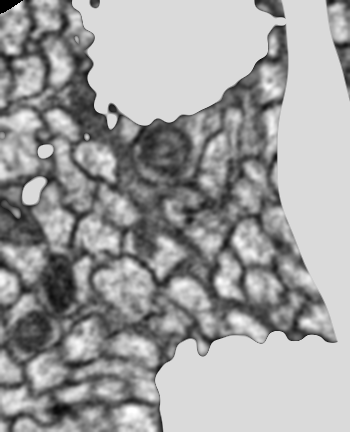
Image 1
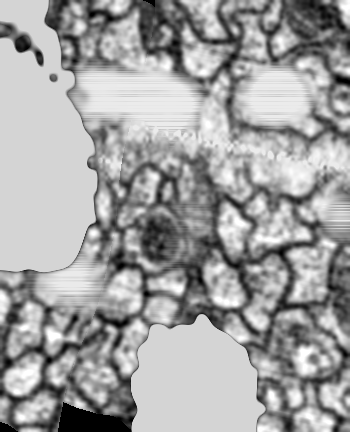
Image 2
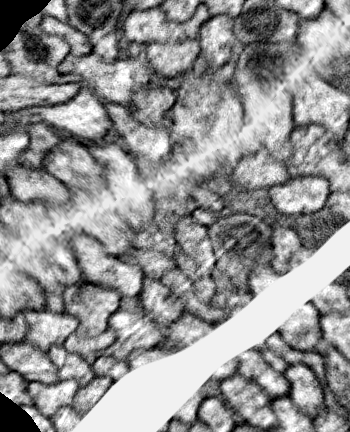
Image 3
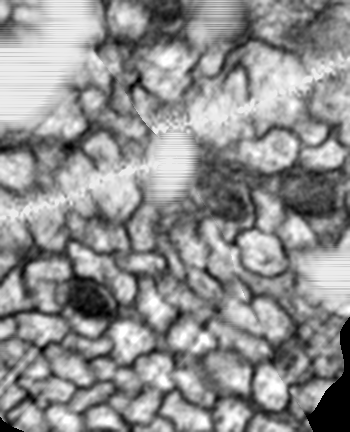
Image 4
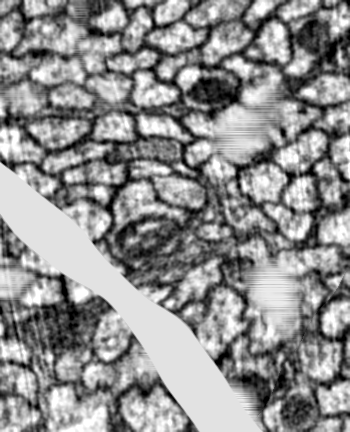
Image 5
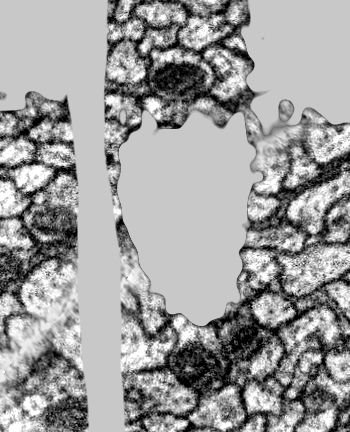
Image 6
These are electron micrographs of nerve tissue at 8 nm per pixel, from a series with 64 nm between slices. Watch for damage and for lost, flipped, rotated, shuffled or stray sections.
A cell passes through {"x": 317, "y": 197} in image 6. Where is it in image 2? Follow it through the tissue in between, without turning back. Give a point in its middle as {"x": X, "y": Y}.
{"x": 202, "y": 59}

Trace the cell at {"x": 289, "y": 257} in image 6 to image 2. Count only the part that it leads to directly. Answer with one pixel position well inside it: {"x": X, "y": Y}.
{"x": 252, "y": 60}

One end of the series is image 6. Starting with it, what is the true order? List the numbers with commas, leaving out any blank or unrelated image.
6, 4, 5, 1, 3, 2

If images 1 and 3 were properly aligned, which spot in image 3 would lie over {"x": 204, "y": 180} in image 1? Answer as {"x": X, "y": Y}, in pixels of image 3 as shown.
{"x": 199, "y": 235}

